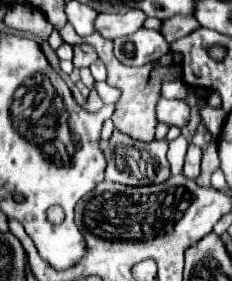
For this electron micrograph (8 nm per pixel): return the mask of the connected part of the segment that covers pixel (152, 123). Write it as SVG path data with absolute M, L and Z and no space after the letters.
M69 22L60 30L59 34L65 42L71 45L79 45L82 42L91 44L97 50L99 58L105 62L105 66L107 66L107 84L111 84L111 86L115 86L115 88L121 90L121 98L117 102L117 108L115 108L115 114L113 114L115 128L119 132L123 132L123 134L139 140L139 142L151 142L151 140L155 140L155 126L157 126L155 100L159 100L159 96L161 96L161 80L163 78L175 80L177 74L173 70L161 68L155 62L145 64L143 68L125 68L123 64L119 64L119 60L115 60L115 56L113 56L113 42L111 40L103 40L97 32L93 32L91 36L81 38Z

